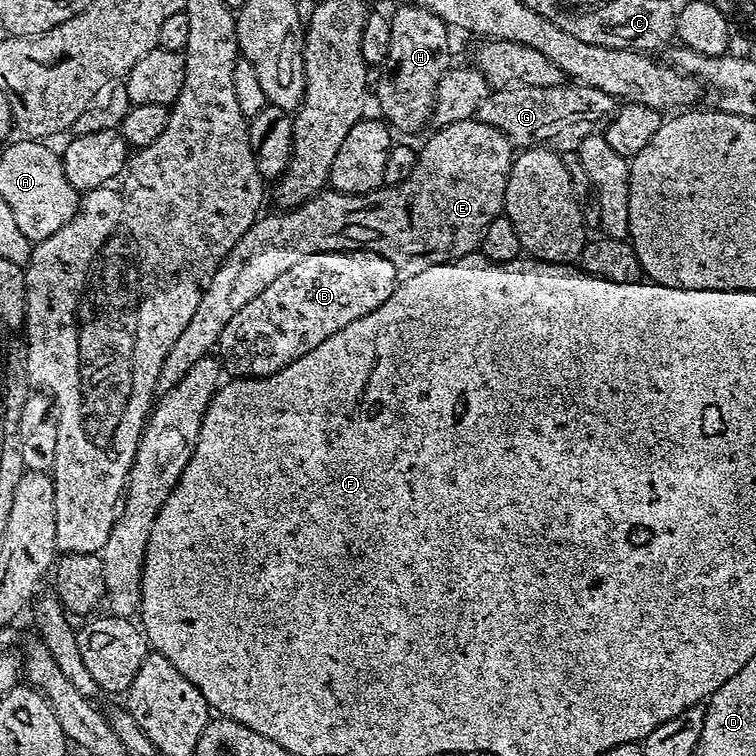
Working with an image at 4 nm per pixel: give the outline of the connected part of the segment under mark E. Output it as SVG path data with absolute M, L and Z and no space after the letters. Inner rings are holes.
M475 118L446 124L437 127L435 131L436 133L424 145L419 145L416 168L410 174L410 178L403 180L401 184L381 186L375 188L373 192L364 192L361 196L335 190L321 190L306 202L299 204L296 208L276 210L273 216L267 216L267 214L261 215L256 223L250 226L250 230L246 230L246 234L242 234L242 238L238 238L238 242L230 250L230 254L226 254L226 258L220 263L220 268L214 270L214 278L210 278L210 286L206 286L206 290L202 294L202 302L198 302L198 310L194 310L194 314L190 317L190 322L187 324L186 330L182 330L182 335L178 337L178 342L174 342L174 346L170 346L170 354L166 354L166 360L162 362L156 382L157 389L161 393L169 392L188 373L190 366L194 366L194 362L198 362L204 356L209 355L219 345L222 330L226 330L226 322L230 322L230 318L234 318L234 314L238 314L238 310L242 310L242 306L246 306L246 302L251 302L252 299L258 298L258 294L262 294L262 290L266 290L266 286L270 286L270 282L274 282L274 278L278 278L281 274L286 274L286 270L290 270L290 266L302 262L302 258L306 258L310 254L322 254L323 252L373 252L390 261L401 277L422 274L422 270L426 270L430 266L438 266L439 264L445 264L463 256L473 255L479 249L480 239L486 230L486 226L490 226L490 222L494 222L494 218L501 216L504 211L506 182L512 169L514 149L512 143L502 133L494 130L494 126L486 126L481 120Z

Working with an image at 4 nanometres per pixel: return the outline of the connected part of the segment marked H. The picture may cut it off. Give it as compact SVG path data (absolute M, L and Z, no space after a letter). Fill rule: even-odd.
M415 2L404 4L396 13L391 13L390 19L390 50L387 58L384 59L379 69L380 77L374 80L374 100L380 103L379 115L397 133L416 132L425 123L431 121L432 108L436 104L436 87L440 79L447 74L450 67L448 61L448 32L449 25L445 24L442 18L438 18L430 10L420 8Z

